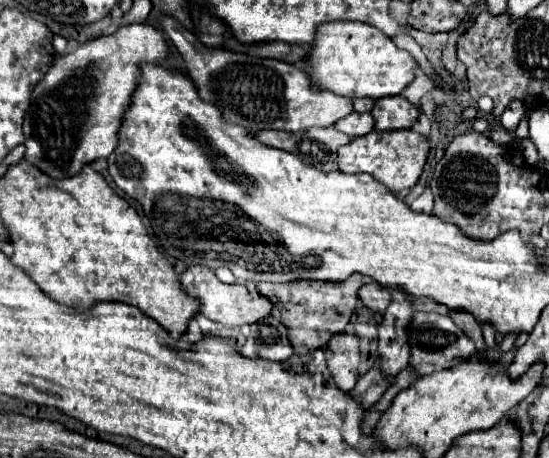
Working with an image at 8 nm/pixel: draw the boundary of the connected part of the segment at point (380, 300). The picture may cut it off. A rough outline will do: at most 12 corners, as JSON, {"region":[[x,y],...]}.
{"region":[[376,281],[358,291],[362,303],[384,313],[392,299],[390,289]]}

